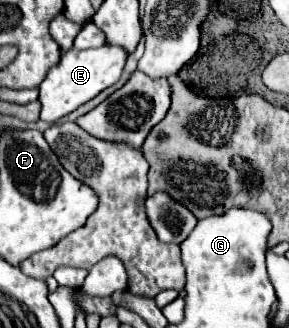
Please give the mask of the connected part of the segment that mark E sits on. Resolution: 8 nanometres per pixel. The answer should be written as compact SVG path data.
M101 46L91 50L67 50L61 54L57 66L49 70L45 80L39 84L39 102L41 102L41 120L55 124L69 112L77 110L81 104L95 98L105 88L113 86L125 66L127 52L115 46Z

